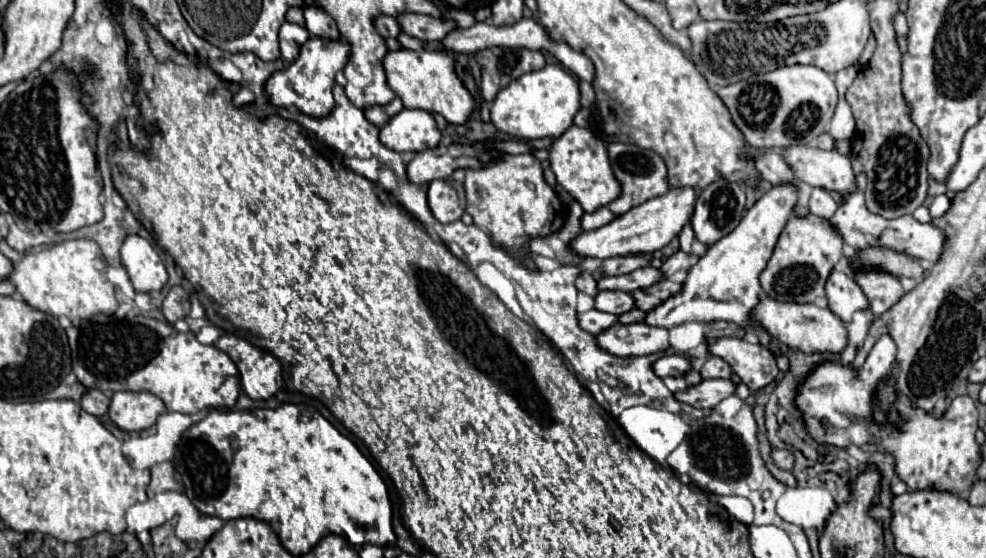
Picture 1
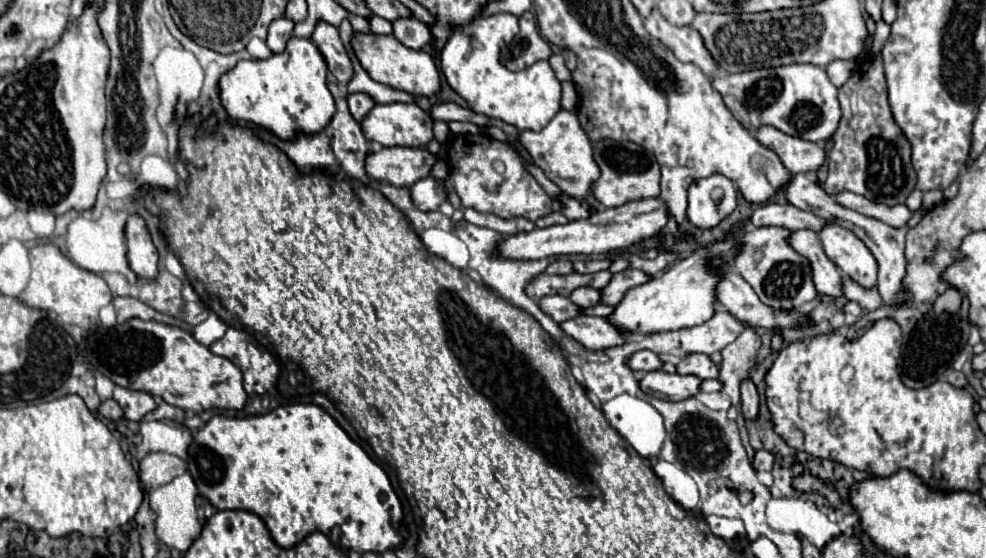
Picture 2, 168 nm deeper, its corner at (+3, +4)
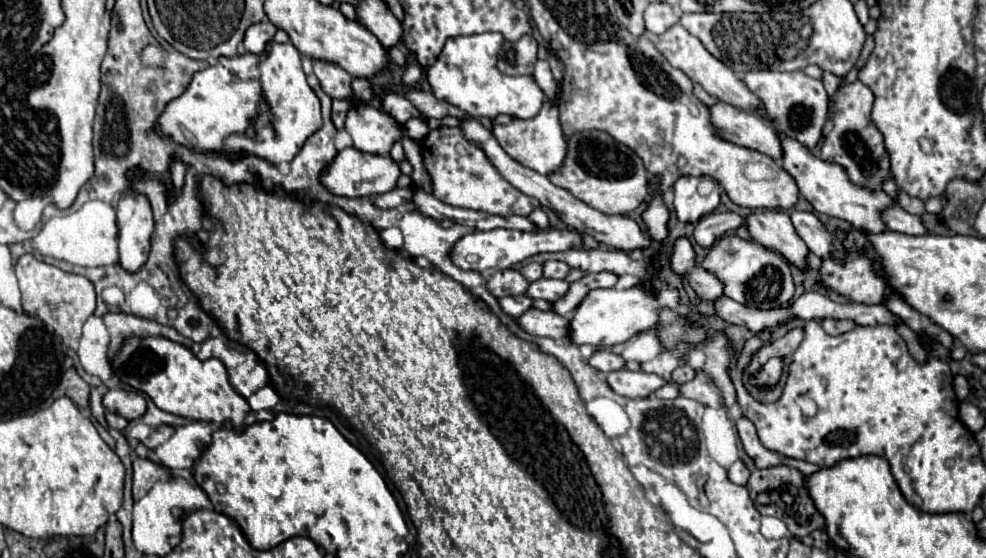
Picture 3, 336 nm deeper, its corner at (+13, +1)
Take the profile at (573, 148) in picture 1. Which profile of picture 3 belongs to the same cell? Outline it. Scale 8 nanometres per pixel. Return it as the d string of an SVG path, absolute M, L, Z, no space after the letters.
M549 101L543 103L541 113L533 119L527 119L527 121L525 119L513 119L509 125L495 125L493 135L499 141L499 145L505 149L505 153L509 153L509 157L513 157L521 165L525 165L525 167L529 167L541 175L555 173L557 169L561 169L561 161L565 161L567 139L563 135L561 123L559 123L557 105L553 105Z

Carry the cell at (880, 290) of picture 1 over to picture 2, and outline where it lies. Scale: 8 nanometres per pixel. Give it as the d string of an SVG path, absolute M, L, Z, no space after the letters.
M831 222L819 230L819 238L827 258L833 260L843 274L863 288L873 288L877 284L877 262L855 234Z

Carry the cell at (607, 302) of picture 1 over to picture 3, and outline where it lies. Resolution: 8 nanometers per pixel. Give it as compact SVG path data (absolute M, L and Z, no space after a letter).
M539 279L533 281L531 287L527 289L527 295L533 299L547 299L547 301L557 301L557 297L565 297L565 289L569 289L567 281L557 281L557 279Z

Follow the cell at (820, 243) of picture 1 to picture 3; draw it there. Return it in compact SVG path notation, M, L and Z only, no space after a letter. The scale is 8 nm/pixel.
M727 233L715 241L709 255L703 261L707 271L713 271L725 283L725 295L755 309L783 307L795 293L791 269L785 259L775 251L765 249L755 239L743 239L737 233Z

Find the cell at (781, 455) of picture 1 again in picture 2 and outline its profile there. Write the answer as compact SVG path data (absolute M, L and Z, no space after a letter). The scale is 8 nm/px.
M757 450L751 464L753 464L753 468L755 468L757 472L765 472L765 470L769 472L771 466L773 466L773 454L767 452L767 450Z

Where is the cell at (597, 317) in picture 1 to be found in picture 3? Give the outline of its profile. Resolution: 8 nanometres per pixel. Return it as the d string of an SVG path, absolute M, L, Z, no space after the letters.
M521 295L521 297L501 297L499 303L501 303L503 311L507 315L513 315L513 317L521 317L521 313L525 313L527 309L533 307L533 299L525 297L525 295Z

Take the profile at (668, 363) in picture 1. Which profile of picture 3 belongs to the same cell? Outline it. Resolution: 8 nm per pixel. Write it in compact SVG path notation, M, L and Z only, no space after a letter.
M597 351L591 355L589 363L603 371L603 373L611 373L611 371L619 371L619 369L625 369L625 359L621 355L615 355L611 351Z

